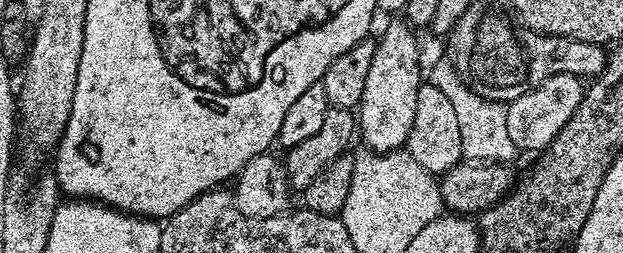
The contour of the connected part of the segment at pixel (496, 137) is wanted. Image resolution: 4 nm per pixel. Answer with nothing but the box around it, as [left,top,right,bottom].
[430,62,518,164]

